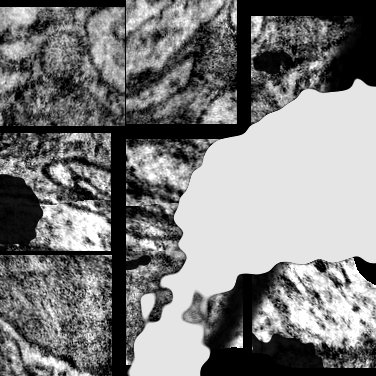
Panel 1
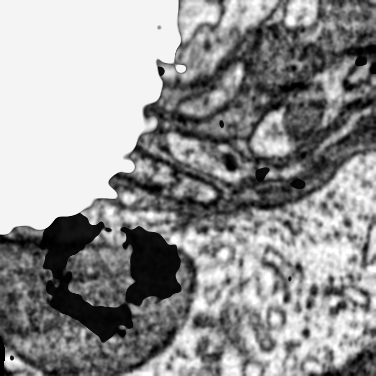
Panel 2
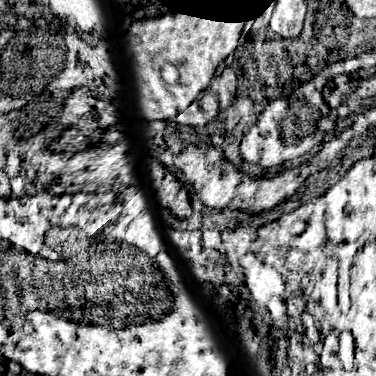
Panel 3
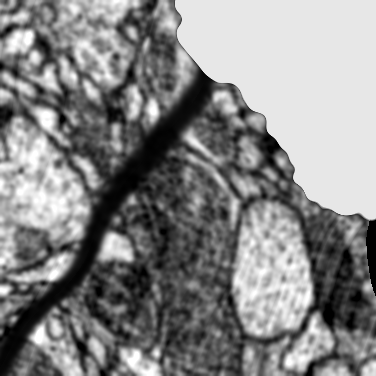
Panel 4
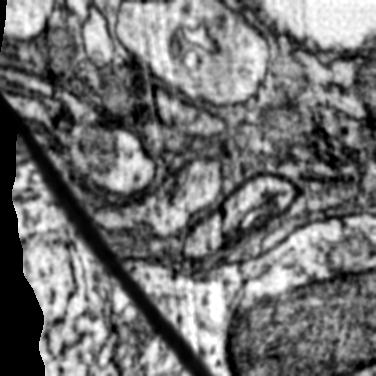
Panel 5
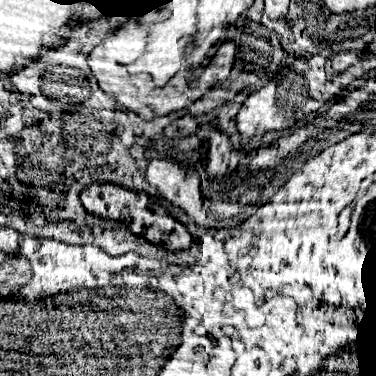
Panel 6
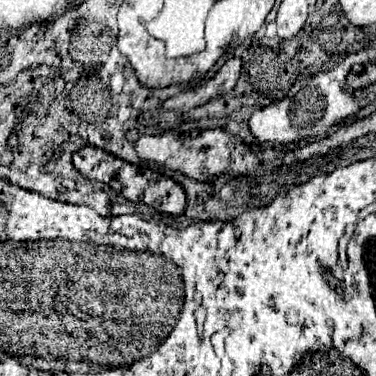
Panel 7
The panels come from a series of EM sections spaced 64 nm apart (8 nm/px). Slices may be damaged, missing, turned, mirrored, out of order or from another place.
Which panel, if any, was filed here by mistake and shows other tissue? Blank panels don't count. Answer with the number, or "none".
4

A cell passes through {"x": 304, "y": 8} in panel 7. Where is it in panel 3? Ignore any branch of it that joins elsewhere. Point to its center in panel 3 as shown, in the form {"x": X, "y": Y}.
{"x": 288, "y": 17}

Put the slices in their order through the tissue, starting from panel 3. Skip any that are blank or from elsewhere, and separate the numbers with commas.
3, 5, 1, 2, 6, 7

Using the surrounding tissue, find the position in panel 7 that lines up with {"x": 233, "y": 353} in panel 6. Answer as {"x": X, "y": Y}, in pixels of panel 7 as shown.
{"x": 213, "y": 365}

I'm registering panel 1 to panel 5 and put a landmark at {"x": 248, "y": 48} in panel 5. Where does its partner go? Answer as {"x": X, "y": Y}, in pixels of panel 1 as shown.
{"x": 110, "y": 34}

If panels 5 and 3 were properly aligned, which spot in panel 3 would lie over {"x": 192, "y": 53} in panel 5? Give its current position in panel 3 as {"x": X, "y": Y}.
{"x": 166, "y": 66}

